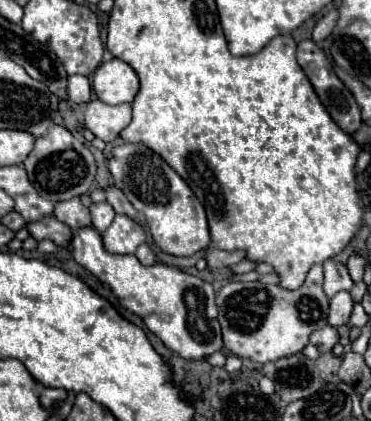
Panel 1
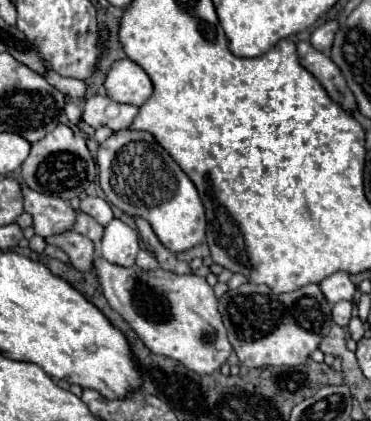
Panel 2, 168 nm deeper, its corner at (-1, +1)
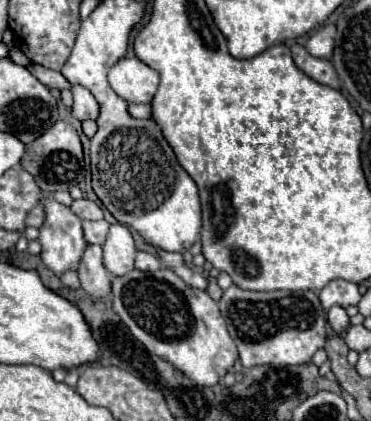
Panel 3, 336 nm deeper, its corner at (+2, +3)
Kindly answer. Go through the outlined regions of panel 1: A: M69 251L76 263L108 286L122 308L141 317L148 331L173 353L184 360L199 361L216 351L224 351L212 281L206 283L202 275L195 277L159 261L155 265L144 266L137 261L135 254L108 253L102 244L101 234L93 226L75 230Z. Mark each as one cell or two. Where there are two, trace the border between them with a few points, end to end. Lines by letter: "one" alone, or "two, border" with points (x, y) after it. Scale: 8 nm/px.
A: one

